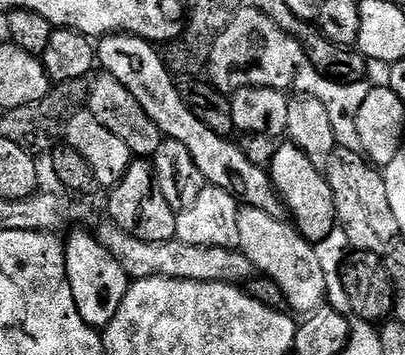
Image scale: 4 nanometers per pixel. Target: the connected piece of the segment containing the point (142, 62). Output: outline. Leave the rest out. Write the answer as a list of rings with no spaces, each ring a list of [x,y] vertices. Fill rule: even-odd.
[[[113,33],[102,37],[96,50],[98,65],[103,66],[102,71],[131,90],[131,98],[143,106],[147,118],[155,122],[164,139],[180,142],[187,149],[187,154],[191,154],[191,162],[199,166],[199,174],[203,174],[206,185],[227,190],[246,208],[263,210],[268,216],[278,218],[286,215],[285,204],[268,171],[250,162],[247,154],[243,154],[240,143],[233,141],[232,144],[229,136],[220,136],[215,130],[203,126],[195,114],[191,114],[188,106],[181,101],[178,81],[171,75],[164,57],[154,45],[138,36]]]

